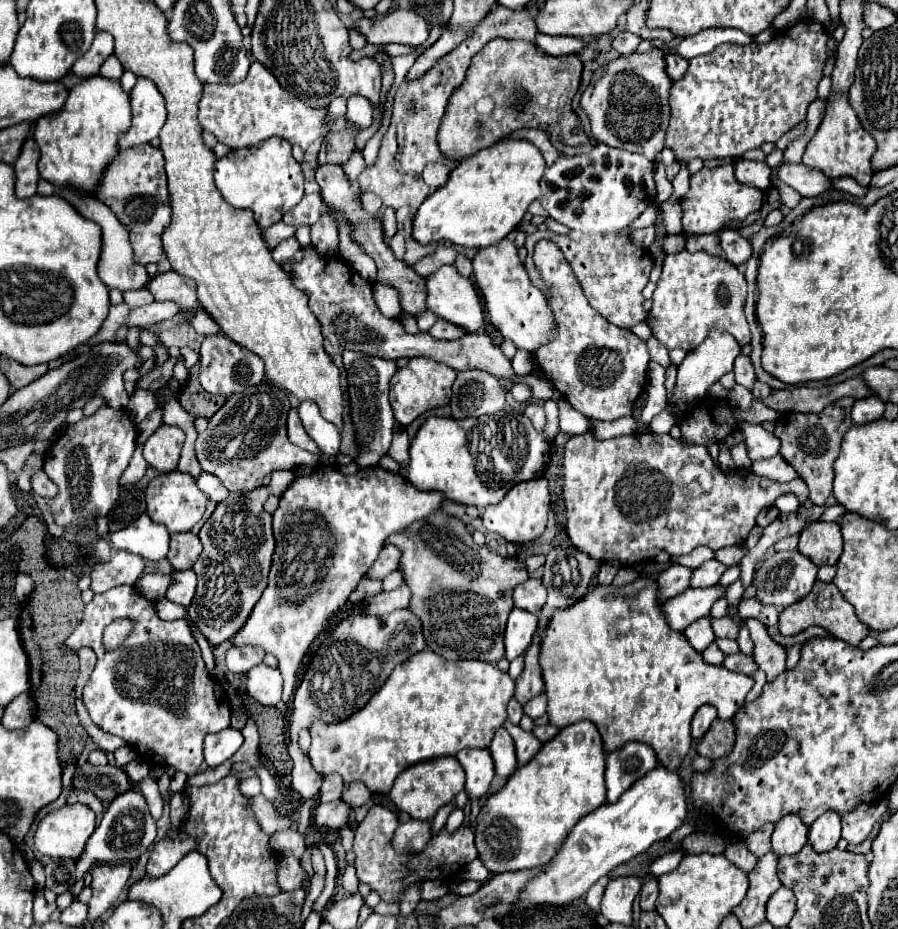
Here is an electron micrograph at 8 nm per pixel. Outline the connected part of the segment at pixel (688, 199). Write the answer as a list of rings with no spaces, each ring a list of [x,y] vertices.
[[[722,165],[716,169],[702,169],[690,177],[690,189],[680,199],[680,205],[684,211],[684,217],[682,217],[684,233],[686,235],[716,233],[726,223],[744,221],[750,213],[760,211],[762,201],[764,201],[764,191],[758,191],[754,187],[746,187],[736,181],[734,165]]]

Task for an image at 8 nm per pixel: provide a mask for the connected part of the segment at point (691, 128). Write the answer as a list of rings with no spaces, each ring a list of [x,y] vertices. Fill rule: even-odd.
[[[806,17],[794,27],[780,31],[768,43],[722,43],[712,53],[690,59],[686,75],[674,81],[670,89],[670,127],[666,129],[666,147],[674,151],[676,161],[688,163],[694,157],[740,157],[744,151],[758,149],[762,143],[776,143],[784,133],[798,127],[798,123],[806,119],[808,105],[818,97],[818,81],[822,79],[826,63],[826,39],[824,25]]]

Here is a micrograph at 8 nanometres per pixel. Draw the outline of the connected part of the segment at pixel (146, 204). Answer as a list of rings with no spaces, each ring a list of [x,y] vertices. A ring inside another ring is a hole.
[[[150,143],[120,151],[120,155],[104,173],[102,185],[98,189],[98,199],[106,203],[114,211],[118,221],[130,231],[134,259],[140,265],[158,263],[158,259],[164,255],[160,235],[172,219],[162,151],[152,147]]]

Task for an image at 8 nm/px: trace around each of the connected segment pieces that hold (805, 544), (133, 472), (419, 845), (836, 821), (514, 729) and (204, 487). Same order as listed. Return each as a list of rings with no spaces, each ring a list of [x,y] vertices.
[[[814,521],[800,533],[798,551],[814,565],[836,565],[842,555],[842,531],[838,523]]]
[[[137,443],[134,455],[132,455],[132,461],[130,461],[130,465],[126,467],[126,471],[122,473],[120,487],[124,487],[124,485],[134,485],[134,483],[138,483],[138,481],[144,477],[144,473],[146,473],[146,461],[144,461],[142,449],[143,445]]]
[[[414,821],[402,823],[394,835],[394,849],[398,853],[402,851],[422,851],[426,843],[432,839],[432,821]]]
[[[826,811],[820,815],[808,829],[808,843],[814,847],[814,851],[824,853],[836,847],[840,839],[840,815],[836,811]]]
[[[506,723],[506,729],[508,733],[512,735],[514,739],[514,745],[516,745],[516,757],[518,757],[518,765],[526,765],[536,753],[538,749],[542,747],[542,743],[528,731],[520,729],[518,725],[512,725],[512,723]]]
[[[202,473],[198,479],[196,479],[196,485],[198,489],[214,503],[220,503],[222,499],[226,499],[230,495],[230,491],[220,483],[218,477],[210,475],[210,473]]]

